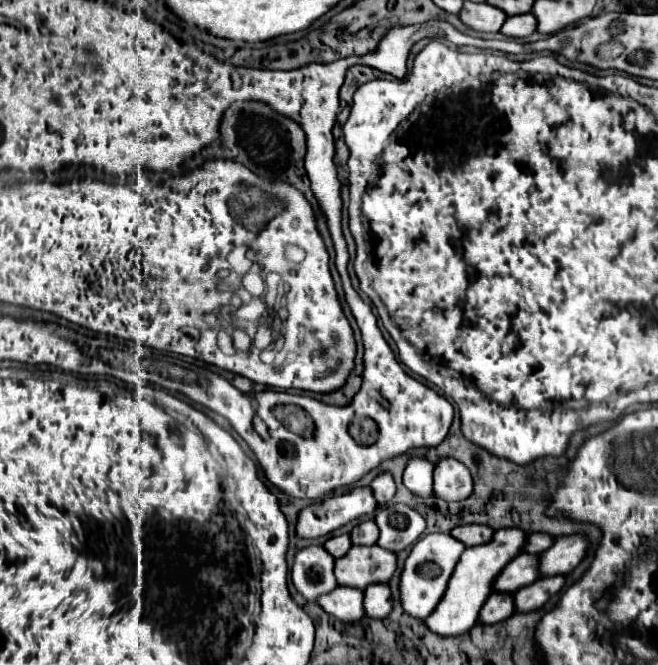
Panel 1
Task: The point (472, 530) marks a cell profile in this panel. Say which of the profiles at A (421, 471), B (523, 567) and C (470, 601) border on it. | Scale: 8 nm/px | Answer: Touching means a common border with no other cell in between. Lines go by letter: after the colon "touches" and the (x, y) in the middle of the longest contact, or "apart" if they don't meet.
A: apart
B: apart
C: touches (482, 543)

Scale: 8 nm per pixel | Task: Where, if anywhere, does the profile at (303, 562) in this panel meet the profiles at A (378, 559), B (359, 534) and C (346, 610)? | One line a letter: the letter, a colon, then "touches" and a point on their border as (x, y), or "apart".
A: touches (333, 573)
B: apart
C: touches (325, 593)

